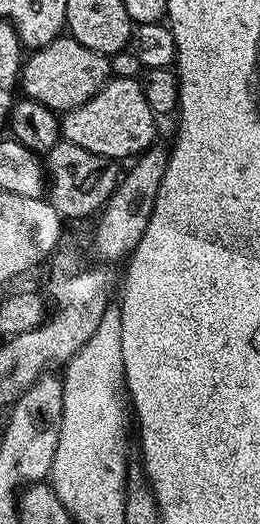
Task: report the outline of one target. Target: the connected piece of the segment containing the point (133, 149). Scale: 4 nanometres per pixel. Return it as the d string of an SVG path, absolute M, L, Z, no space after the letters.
M114 76L84 106L76 106L61 117L60 136L76 146L84 146L84 150L92 150L92 154L123 162L141 156L155 143L154 123L156 117L152 106L148 106L148 98L144 98L141 83L132 77Z

